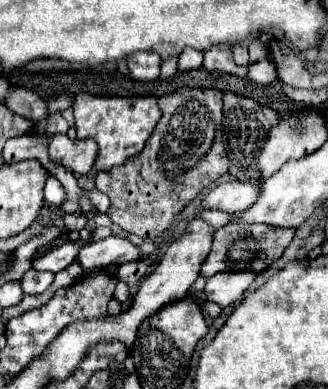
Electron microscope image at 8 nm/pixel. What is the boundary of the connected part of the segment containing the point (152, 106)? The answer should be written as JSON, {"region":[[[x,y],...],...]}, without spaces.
{"region":[[[77,94],[73,100],[75,112],[75,128],[79,140],[95,140],[99,146],[95,170],[109,170],[113,166],[125,164],[129,158],[139,154],[145,148],[151,132],[155,130],[157,122],[161,120],[161,110],[155,96],[141,96],[141,98],[101,98],[91,94]]]}

